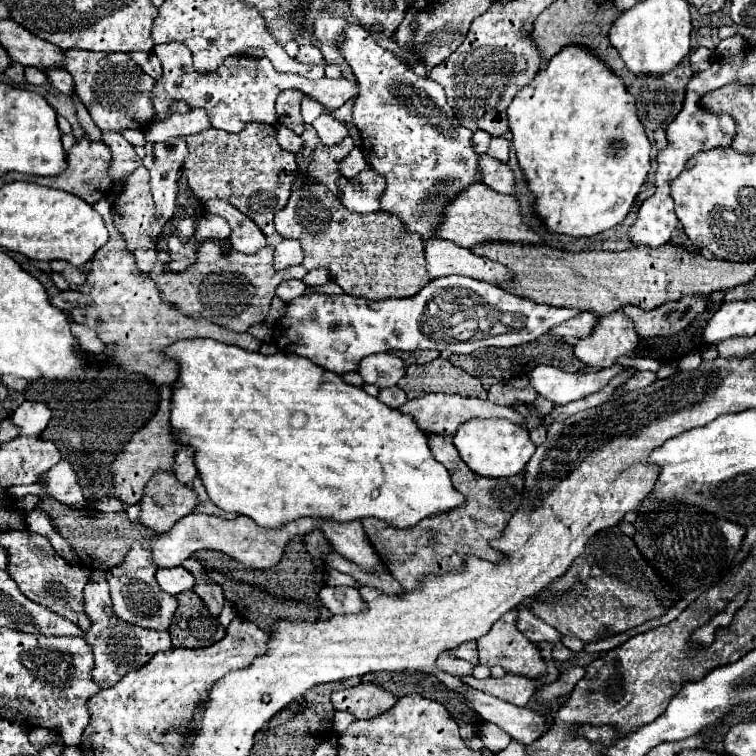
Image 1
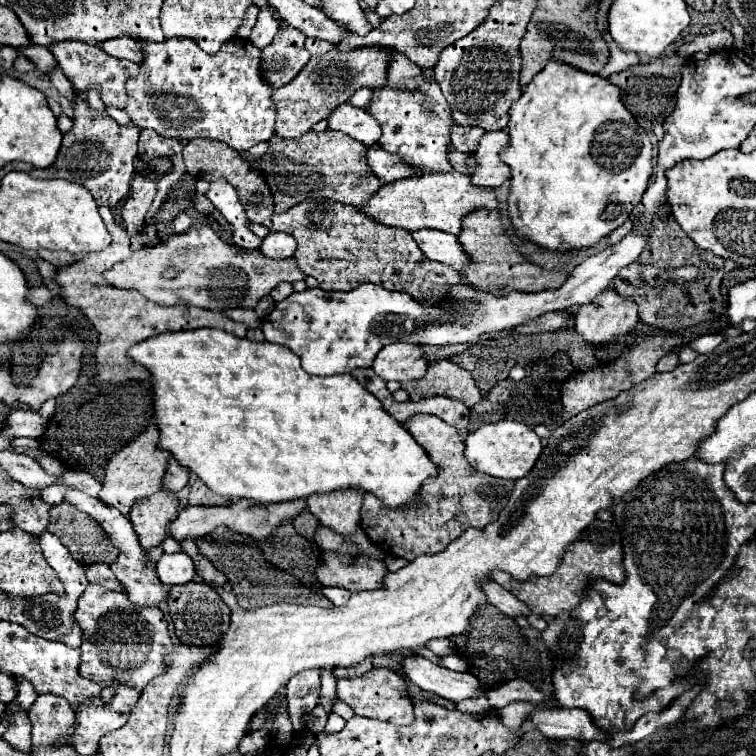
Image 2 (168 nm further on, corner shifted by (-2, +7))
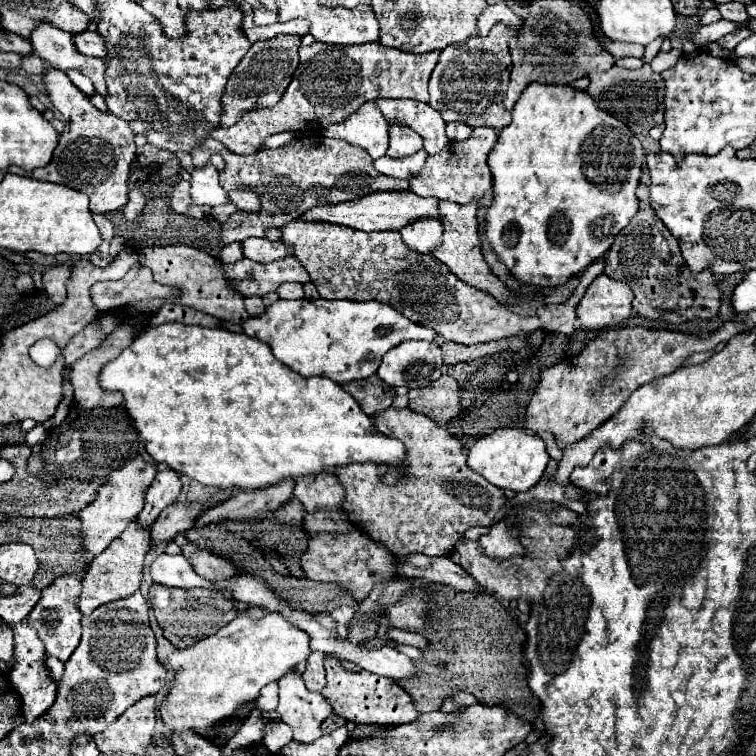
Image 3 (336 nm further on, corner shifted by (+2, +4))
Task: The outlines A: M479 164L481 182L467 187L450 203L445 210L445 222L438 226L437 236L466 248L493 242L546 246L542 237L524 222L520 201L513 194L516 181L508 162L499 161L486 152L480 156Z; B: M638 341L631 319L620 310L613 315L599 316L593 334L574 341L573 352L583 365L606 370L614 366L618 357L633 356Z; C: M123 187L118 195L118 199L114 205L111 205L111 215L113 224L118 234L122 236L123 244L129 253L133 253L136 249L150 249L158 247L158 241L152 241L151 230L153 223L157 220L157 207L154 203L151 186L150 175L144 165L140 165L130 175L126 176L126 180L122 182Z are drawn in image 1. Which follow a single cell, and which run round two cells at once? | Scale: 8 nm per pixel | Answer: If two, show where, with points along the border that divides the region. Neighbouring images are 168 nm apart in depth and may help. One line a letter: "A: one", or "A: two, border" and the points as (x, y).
A: two, border (481, 182), (499, 192), (512, 194)
B: one
C: one

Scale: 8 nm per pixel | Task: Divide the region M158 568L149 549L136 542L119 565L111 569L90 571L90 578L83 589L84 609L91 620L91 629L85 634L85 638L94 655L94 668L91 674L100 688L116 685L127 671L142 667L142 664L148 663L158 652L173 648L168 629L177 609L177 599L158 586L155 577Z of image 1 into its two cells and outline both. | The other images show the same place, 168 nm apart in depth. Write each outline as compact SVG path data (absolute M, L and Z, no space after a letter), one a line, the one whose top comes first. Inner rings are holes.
M134 543L125 555L125 560L111 569L106 569L106 579L109 584L109 595L113 610L120 619L153 631L168 631L174 612L177 609L176 596L163 591L156 581L156 571L159 567L154 564L149 549L140 543Z
M91 569L90 578L83 589L83 596L84 609L91 620L91 629L85 634L94 655L94 668L91 674L100 688L116 685L127 671L142 667L142 664L148 663L158 652L173 648L168 631L160 632L137 627L120 619L114 613L106 569Z

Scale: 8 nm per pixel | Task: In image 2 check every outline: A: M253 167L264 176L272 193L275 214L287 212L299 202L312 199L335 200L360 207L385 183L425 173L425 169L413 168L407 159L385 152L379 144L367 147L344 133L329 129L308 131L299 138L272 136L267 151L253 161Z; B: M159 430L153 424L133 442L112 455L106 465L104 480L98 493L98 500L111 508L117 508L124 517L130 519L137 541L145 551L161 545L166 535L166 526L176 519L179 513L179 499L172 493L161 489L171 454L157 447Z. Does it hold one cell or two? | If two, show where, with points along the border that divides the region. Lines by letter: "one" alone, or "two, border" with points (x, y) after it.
A: two, border (368, 147), (366, 153), (367, 164), (384, 183)
B: two, border (160, 489), (138, 499), (131, 506), (127, 516)

